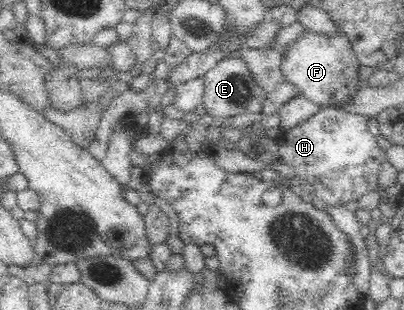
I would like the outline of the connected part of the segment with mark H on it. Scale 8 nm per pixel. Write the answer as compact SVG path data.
M320 108L302 124L283 131L276 138L282 161L296 170L297 181L305 181L313 187L311 203L316 209L327 210L330 205L342 206L356 201L368 191L378 190L379 171L387 159L376 143L362 115L340 108Z

